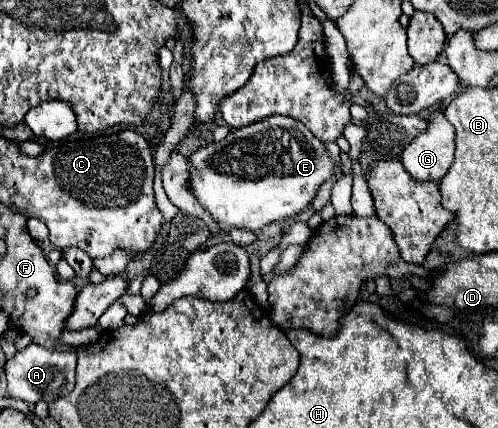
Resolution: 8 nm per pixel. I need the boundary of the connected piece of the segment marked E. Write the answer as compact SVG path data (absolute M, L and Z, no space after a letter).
M270 115L262 121L256 121L254 125L232 129L224 141L200 147L188 157L188 161L188 185L198 205L202 205L222 227L252 231L300 213L314 199L318 187L332 175L332 161L326 153L324 143L316 139L310 129L302 125L302 121L286 115Z

